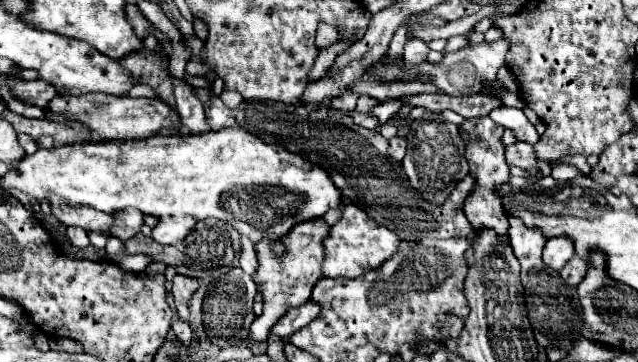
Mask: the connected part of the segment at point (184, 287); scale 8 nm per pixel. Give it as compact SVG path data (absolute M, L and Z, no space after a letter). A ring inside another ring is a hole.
M176 275L172 279L172 293L174 293L174 303L176 303L176 311L180 315L182 321L188 323L188 317L190 317L190 309L188 309L188 301L192 299L194 291L198 289L198 281L192 279L192 277L182 277L182 275Z

